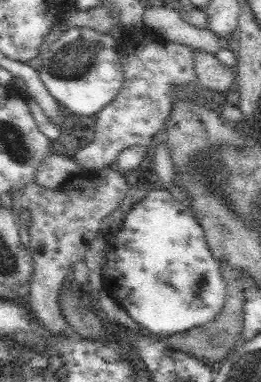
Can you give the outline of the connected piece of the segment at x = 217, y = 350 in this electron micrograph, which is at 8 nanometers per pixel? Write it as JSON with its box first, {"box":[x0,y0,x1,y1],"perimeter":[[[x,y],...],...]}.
{"box":[159,260,244,366],"perimeter":[[[219,260],[219,264],[226,285],[226,296],[224,306],[214,321],[191,328],[191,330],[183,334],[183,336],[159,336],[163,340],[167,340],[171,347],[188,353],[194,358],[201,359],[203,362],[208,362],[213,366],[217,366],[219,362],[223,361],[237,348],[237,344],[240,342],[240,332],[242,331],[244,323],[244,290],[239,283],[237,272],[233,271],[233,269],[231,269],[226,262],[222,262],[222,260]]]}

